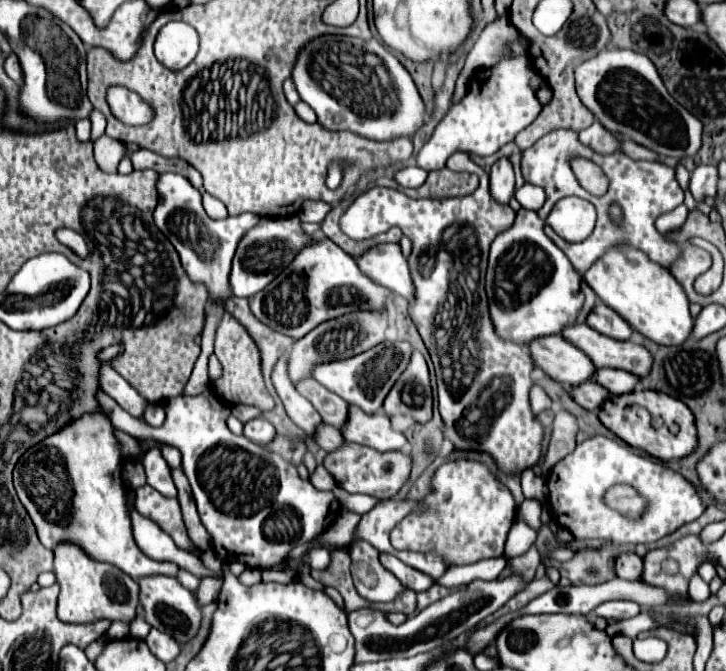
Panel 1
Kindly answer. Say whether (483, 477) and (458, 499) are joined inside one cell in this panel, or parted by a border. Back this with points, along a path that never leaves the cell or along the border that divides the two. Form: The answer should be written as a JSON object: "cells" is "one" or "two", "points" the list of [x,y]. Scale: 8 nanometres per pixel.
{"cells":"one","points":[[469,485]]}

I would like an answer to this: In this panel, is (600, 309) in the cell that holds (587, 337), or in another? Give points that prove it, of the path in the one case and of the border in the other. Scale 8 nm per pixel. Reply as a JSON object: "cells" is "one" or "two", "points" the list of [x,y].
{"cells":"two","points":[[586,323],[593,327],[593,330],[597,330],[597,332],[609,336],[609,338],[622,341],[633,339]]}

